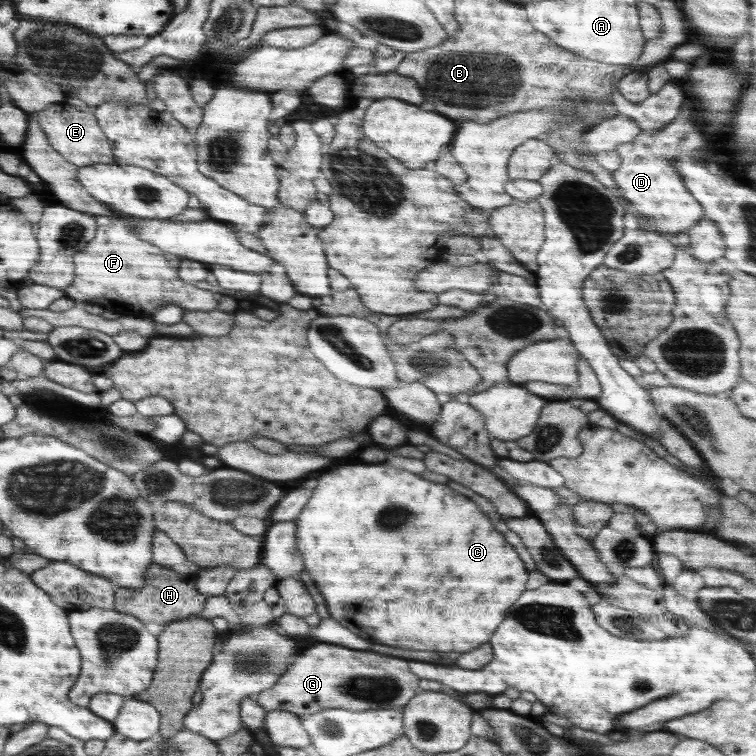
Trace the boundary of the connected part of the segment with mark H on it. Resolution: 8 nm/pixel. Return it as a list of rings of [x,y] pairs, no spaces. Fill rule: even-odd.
[[[152,563],[145,574],[145,584],[140,589],[118,587],[114,593],[114,610],[135,616],[143,623],[169,622],[197,615],[203,608],[208,596],[197,591],[195,575],[186,576],[158,563]]]

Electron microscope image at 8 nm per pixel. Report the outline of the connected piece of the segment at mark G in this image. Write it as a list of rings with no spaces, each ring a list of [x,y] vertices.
[[[316,644],[308,648],[304,654],[300,654],[272,688],[259,693],[257,703],[267,713],[280,709],[299,716],[314,714],[325,708],[345,708],[353,711],[379,708],[400,709],[422,691],[418,688],[418,684],[418,678],[412,676],[412,672],[408,670],[408,662],[402,658],[382,656],[382,654],[366,652],[366,650],[358,652],[358,650],[348,650],[348,648],[332,646],[332,644]]]

